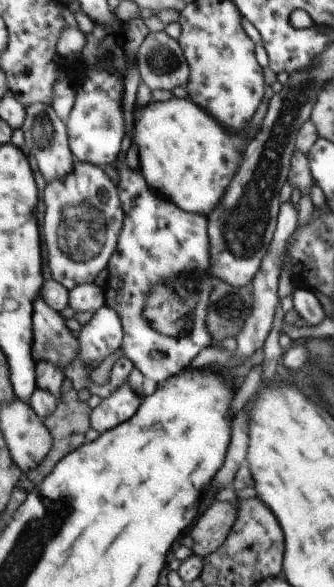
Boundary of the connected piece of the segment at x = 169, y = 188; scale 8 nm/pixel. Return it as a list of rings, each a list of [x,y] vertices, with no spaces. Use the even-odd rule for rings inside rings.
[[[171,98],[167,101],[151,101],[146,107],[132,110],[128,130],[133,132],[132,144],[138,150],[140,172],[149,188],[159,196],[173,201],[185,212],[208,214],[220,203],[233,175],[242,161],[241,140],[250,131],[247,126],[239,133],[228,131],[220,125],[208,112],[189,98]]]

